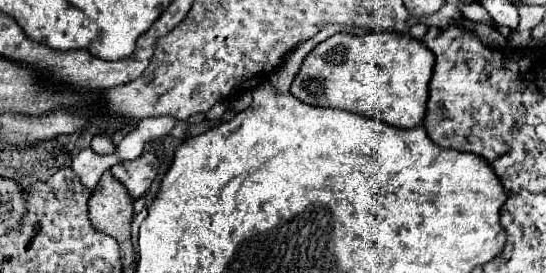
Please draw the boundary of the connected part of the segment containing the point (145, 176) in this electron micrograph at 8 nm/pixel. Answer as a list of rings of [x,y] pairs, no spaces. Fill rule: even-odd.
[[[151,153],[141,154],[135,160],[123,160],[111,168],[111,174],[125,184],[129,194],[133,198],[139,198],[145,194],[145,190],[151,186],[153,178],[159,172],[160,162]]]

